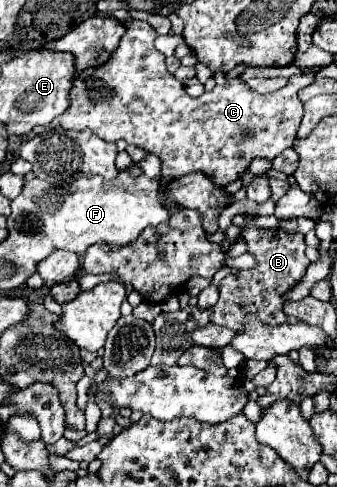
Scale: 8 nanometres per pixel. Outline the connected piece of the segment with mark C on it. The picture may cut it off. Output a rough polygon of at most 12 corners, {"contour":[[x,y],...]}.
{"contour":[[147,21],[73,79],[49,129],[91,129],[225,187],[293,147],[299,89],[215,73],[189,97]]}

